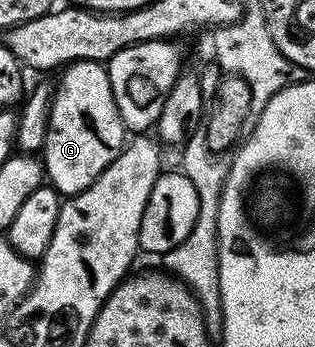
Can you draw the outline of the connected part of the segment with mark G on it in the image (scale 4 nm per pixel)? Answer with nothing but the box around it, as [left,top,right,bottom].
[43,59,127,197]

